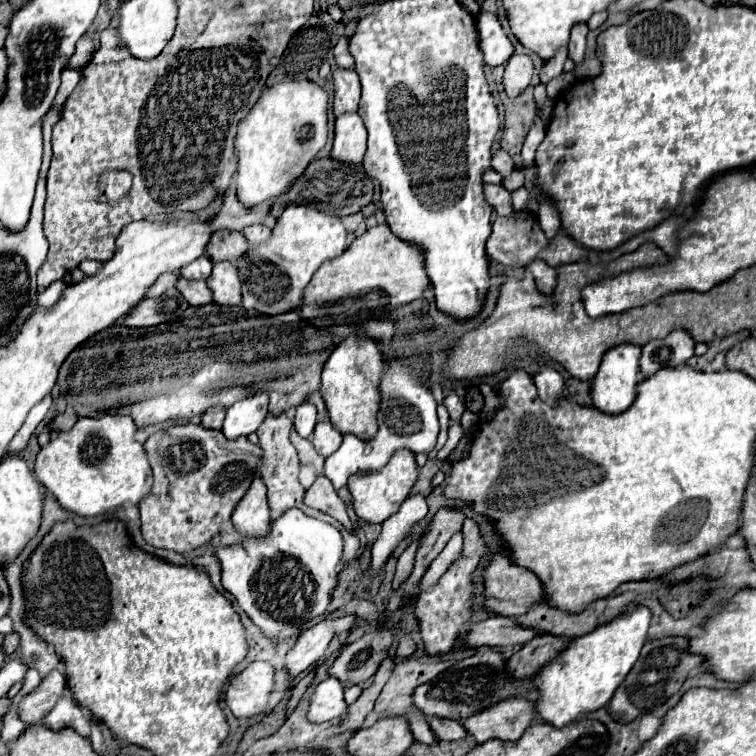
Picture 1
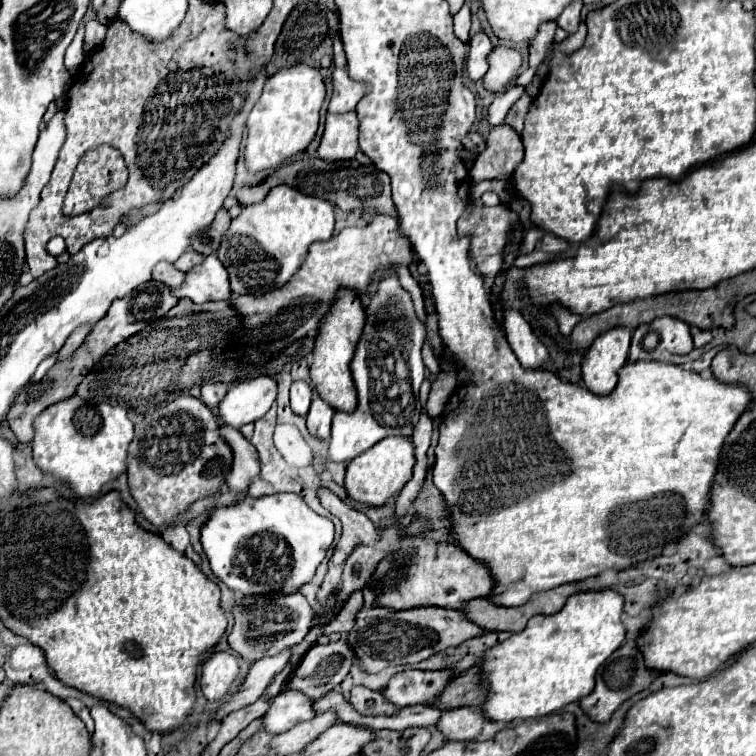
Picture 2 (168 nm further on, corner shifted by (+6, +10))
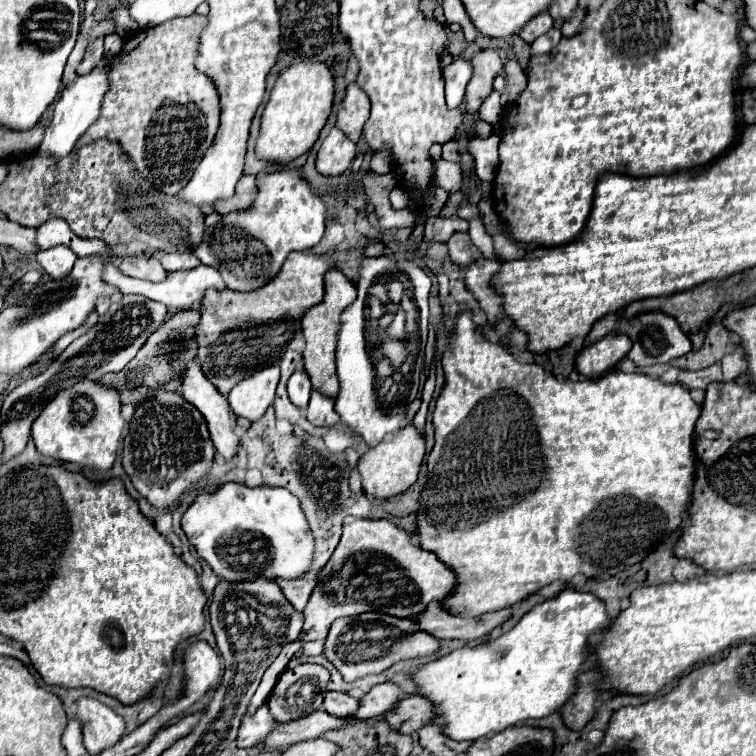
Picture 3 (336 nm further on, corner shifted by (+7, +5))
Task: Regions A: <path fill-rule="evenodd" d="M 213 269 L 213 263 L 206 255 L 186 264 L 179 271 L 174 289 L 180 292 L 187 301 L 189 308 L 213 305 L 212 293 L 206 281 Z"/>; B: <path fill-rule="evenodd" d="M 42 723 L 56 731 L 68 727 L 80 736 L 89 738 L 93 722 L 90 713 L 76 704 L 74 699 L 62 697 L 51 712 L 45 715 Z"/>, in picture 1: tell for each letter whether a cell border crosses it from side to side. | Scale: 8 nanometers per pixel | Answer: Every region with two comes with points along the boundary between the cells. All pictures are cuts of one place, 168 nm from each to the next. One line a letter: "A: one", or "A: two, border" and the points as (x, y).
A: two, border (179, 275), (187, 279), (203, 279), (205, 281)
B: one

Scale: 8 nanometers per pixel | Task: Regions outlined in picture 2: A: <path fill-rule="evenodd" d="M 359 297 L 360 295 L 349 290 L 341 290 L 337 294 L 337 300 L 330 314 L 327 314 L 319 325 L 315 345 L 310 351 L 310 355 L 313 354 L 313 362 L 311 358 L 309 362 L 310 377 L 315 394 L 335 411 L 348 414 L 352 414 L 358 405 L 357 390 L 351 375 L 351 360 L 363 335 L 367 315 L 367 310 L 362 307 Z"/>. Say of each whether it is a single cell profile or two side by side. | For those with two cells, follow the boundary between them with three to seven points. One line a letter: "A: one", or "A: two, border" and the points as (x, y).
A: one

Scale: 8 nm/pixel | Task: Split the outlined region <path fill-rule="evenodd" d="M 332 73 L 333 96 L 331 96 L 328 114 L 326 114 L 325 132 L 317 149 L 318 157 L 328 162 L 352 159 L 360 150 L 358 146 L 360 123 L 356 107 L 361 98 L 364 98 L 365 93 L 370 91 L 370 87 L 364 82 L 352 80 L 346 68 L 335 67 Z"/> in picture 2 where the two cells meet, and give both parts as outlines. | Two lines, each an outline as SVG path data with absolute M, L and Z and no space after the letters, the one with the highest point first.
M335 67L332 73L333 96L328 113L356 111L358 102L370 91L370 87L364 82L352 80L346 68Z
M356 111L326 114L325 132L317 149L317 155L328 162L349 160L360 150L359 117Z

